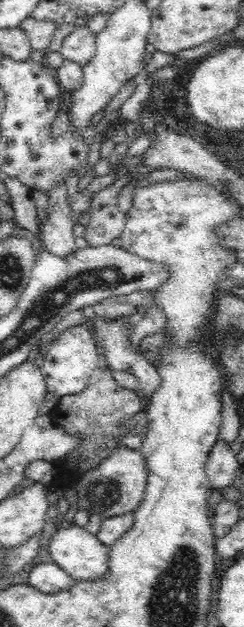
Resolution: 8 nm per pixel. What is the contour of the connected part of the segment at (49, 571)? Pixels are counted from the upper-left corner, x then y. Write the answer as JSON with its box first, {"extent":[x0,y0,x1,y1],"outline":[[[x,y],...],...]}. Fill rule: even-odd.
{"extent":[23,561,75,593],"outline":[[[53,561],[33,566],[31,572],[23,580],[25,584],[44,593],[59,592],[63,588],[69,588],[75,582]]]}

